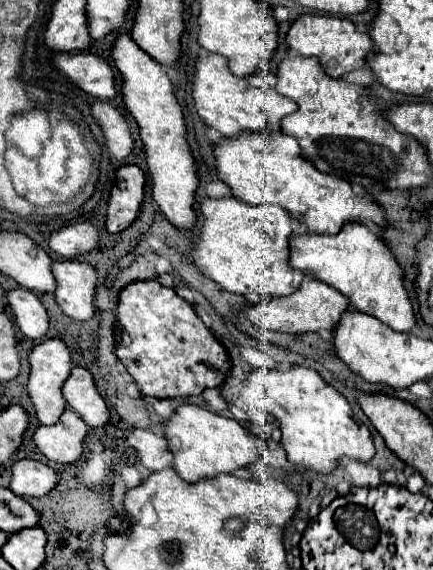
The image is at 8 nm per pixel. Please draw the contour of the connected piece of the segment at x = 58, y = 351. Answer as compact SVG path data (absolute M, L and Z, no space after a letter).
M49 339L31 351L29 367L31 367L31 373L29 373L29 381L27 381L27 393L29 393L31 403L35 407L37 421L41 425L53 425L53 423L57 423L59 415L65 409L65 401L61 397L61 385L69 377L71 355L69 355L69 351L61 339Z

